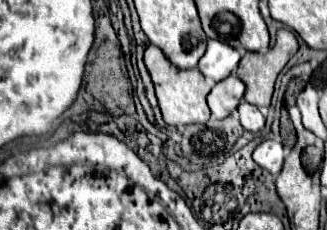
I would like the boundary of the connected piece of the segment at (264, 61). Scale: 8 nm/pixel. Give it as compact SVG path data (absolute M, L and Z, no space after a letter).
M278 30L276 44L260 54L246 52L238 64L238 78L246 84L244 100L258 108L268 108L274 92L274 82L286 62L296 54L298 40L290 30Z

